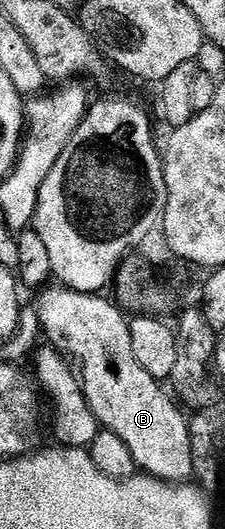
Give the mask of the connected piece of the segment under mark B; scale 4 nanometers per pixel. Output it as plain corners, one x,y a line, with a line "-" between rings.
66,286
51,287
44,287
38,293
39,304
34,305
39,316
39,327
46,343
73,365
88,410
92,412
98,427
121,438
121,442
129,448
129,454
132,455
135,467
140,473
168,482
190,481
194,468
193,454
190,452
188,417
169,395
168,389
155,380
153,374
146,372
141,367
141,362
137,362
137,357
133,355
133,340
129,338
131,325
128,317
123,317
124,309
118,303
110,304
103,296
90,296
92,293
87,290

